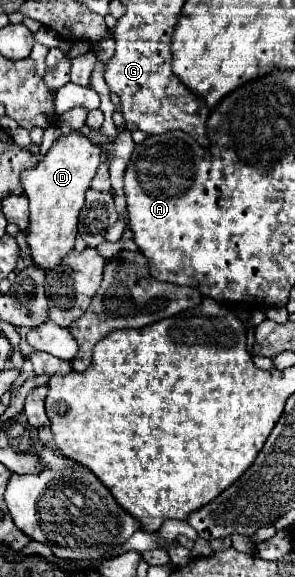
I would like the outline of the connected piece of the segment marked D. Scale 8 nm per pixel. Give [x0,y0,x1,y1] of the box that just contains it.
[20,132,100,270]

